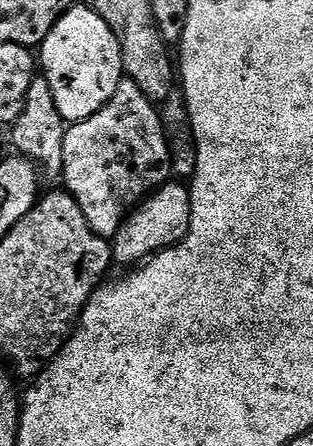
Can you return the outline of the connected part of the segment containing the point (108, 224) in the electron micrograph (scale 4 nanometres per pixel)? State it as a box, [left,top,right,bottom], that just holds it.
[62,78,172,238]

